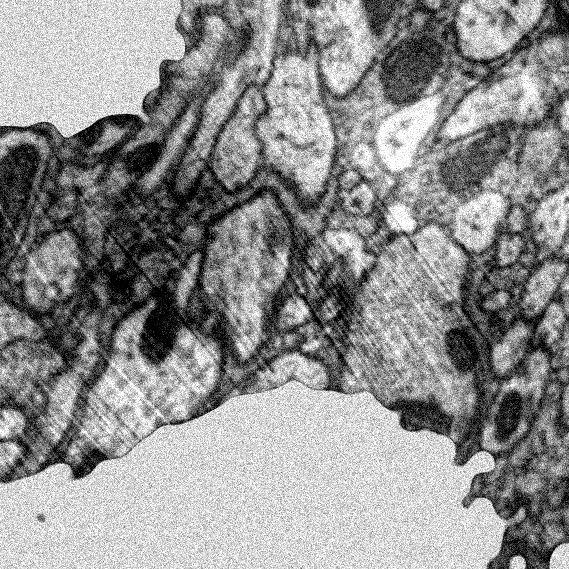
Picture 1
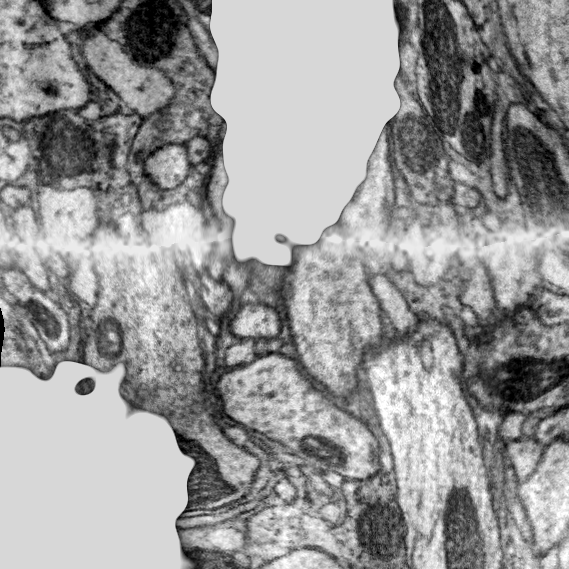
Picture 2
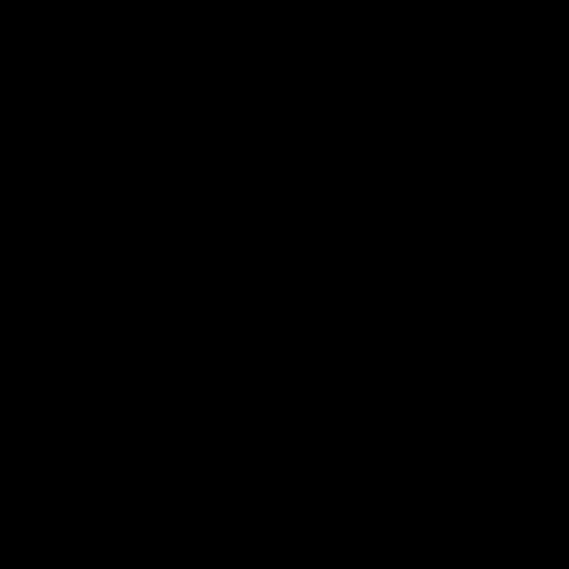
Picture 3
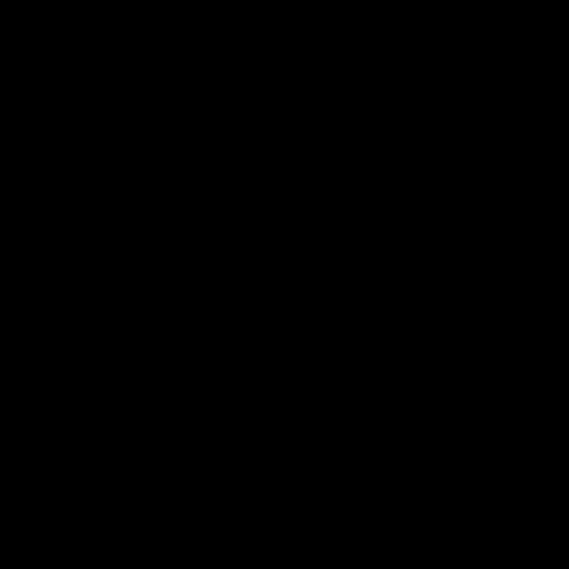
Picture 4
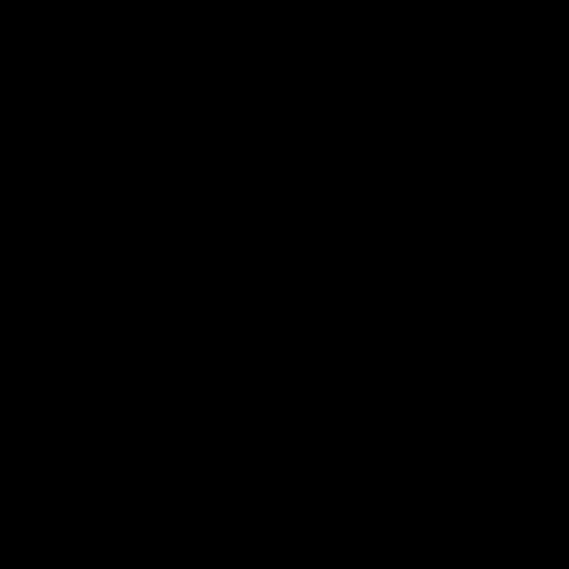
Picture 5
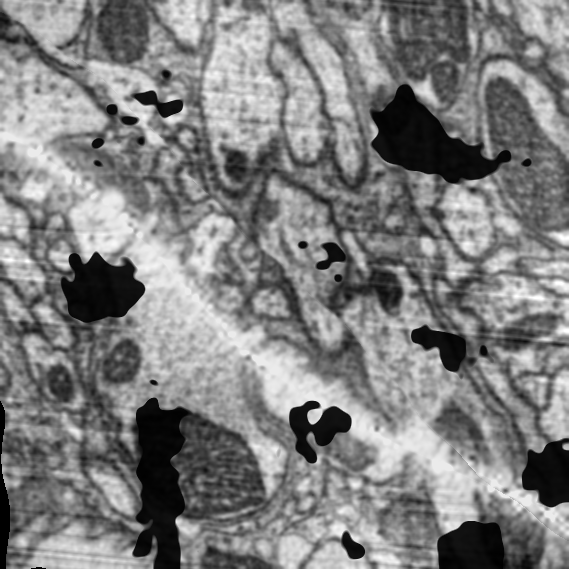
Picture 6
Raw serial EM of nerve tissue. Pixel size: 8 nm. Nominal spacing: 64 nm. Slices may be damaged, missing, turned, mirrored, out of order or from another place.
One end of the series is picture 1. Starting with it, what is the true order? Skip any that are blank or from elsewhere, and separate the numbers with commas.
1, 6, 2

